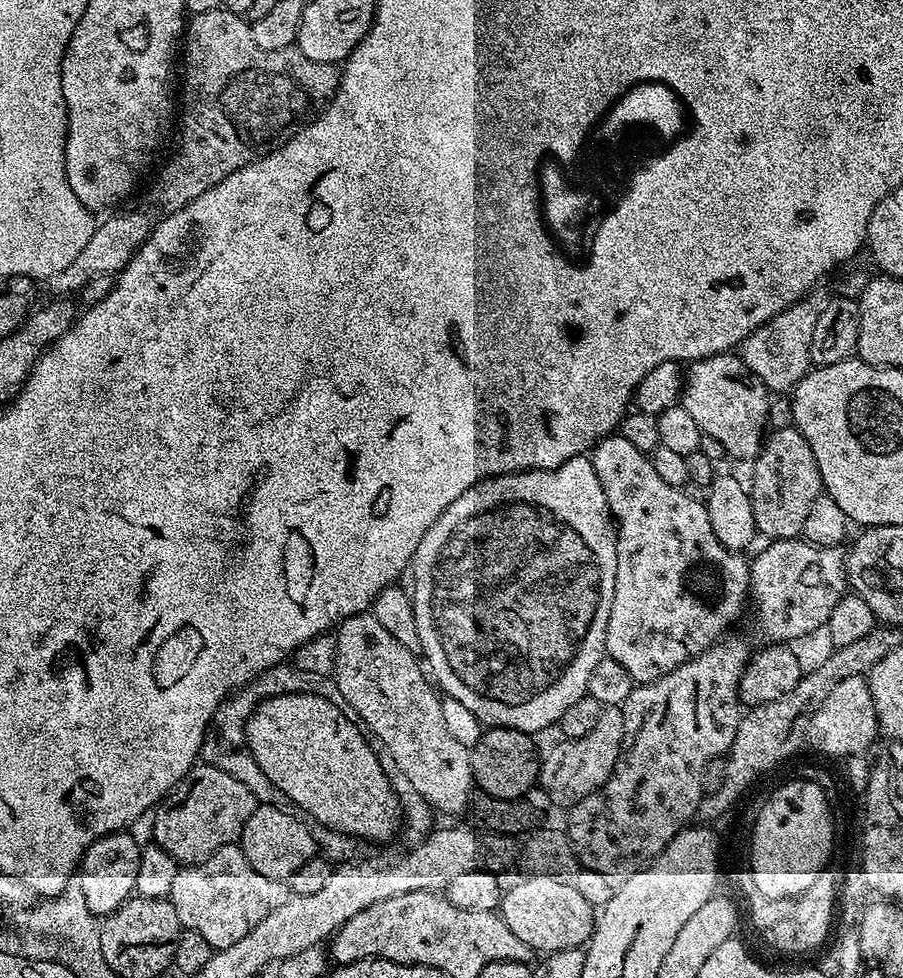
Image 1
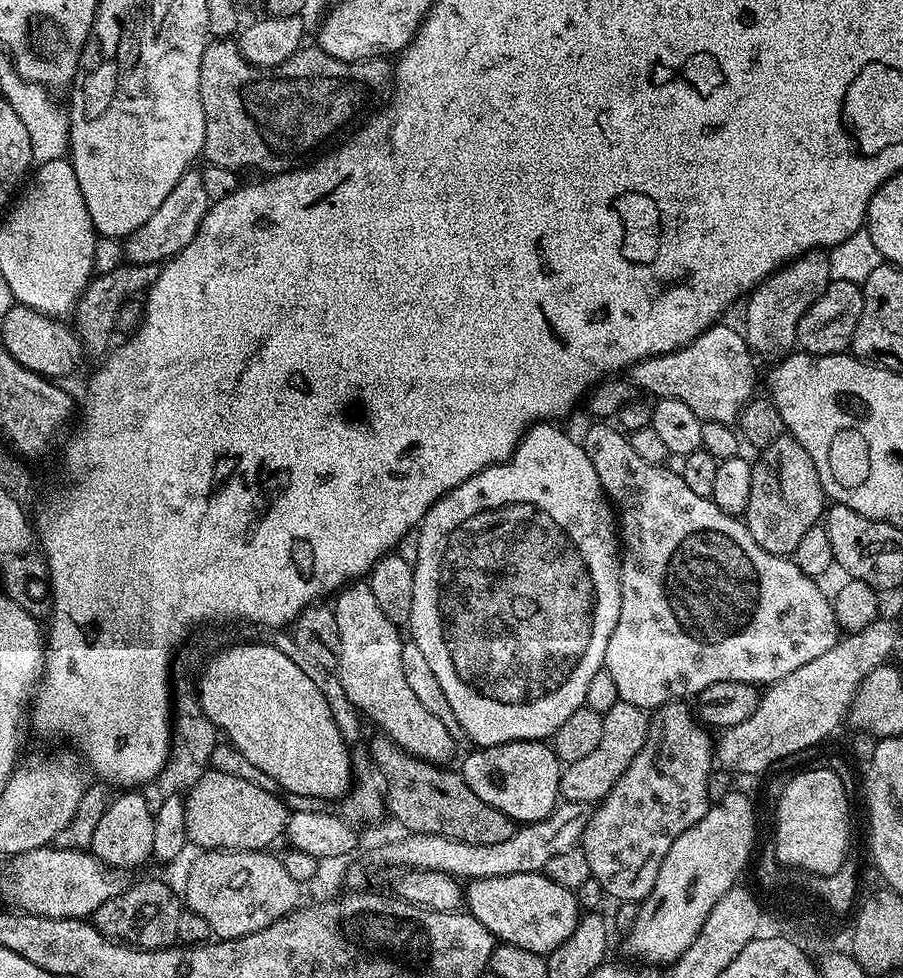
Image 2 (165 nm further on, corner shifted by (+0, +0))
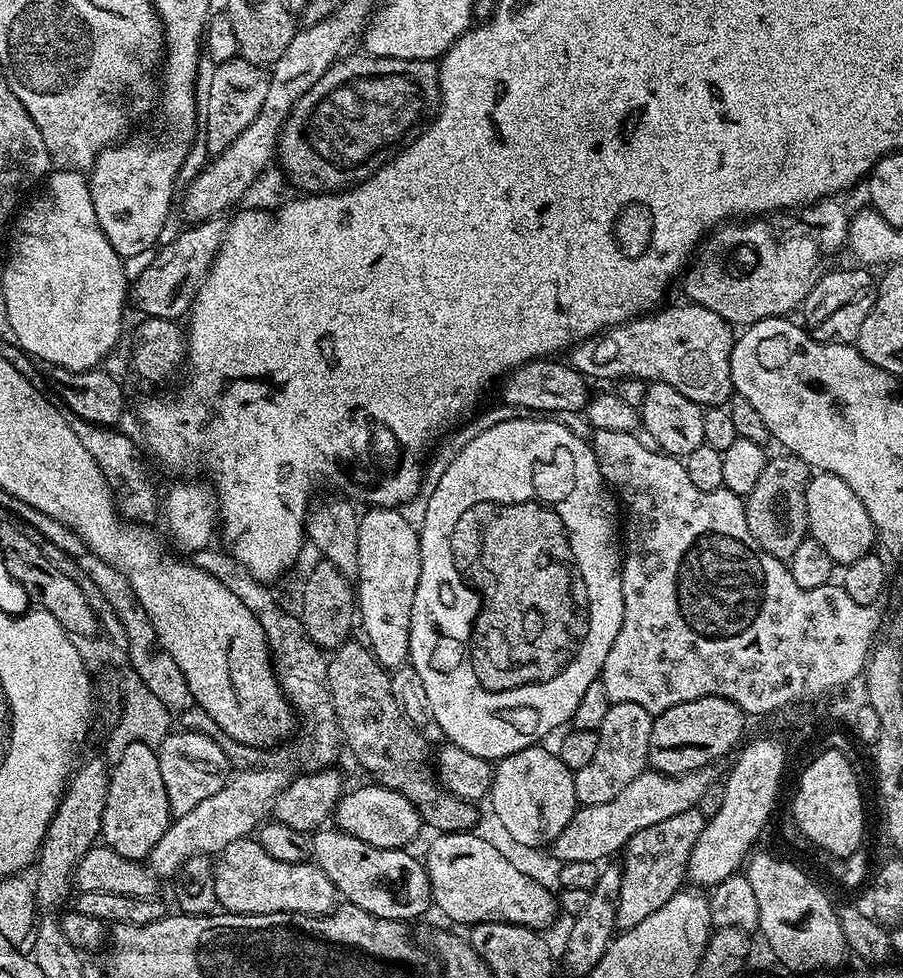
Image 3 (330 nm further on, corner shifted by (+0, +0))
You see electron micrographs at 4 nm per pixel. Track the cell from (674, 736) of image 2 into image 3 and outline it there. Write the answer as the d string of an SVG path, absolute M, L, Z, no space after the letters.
M694 807L686 810L686 814L674 814L674 818L658 822L658 826L646 826L646 830L638 830L638 834L628 840L622 849L624 864L622 890L616 911L617 929L638 926L642 918L650 918L654 910L666 906L666 902L670 902L670 898L685 887L690 854L705 823L706 817L701 814L699 807Z

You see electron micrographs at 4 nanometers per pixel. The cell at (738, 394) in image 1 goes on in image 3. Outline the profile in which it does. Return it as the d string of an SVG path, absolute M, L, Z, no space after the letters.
M691 302L683 303L676 304L673 308L664 306L651 314L627 320L625 324L606 328L597 336L592 336L584 343L575 345L570 352L572 367L593 381L596 379L615 382L626 378L638 378L674 386L674 390L678 390L678 394L686 394L686 398L690 398L690 402L704 408L727 405L734 395L732 375L730 374L730 354L734 343L733 325L726 323L721 316L714 314L714 310L710 310L706 306Z

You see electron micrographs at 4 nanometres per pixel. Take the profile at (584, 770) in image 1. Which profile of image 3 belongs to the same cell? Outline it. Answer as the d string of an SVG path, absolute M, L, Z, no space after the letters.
M634 702L613 704L598 729L598 751L594 753L594 758L590 758L586 766L575 769L574 794L577 805L602 806L602 802L610 802L625 786L630 786L638 774L645 772L649 767L648 751L653 719L653 713Z

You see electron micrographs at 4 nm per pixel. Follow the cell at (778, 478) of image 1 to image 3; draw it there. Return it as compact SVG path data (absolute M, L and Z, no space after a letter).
M795 454L773 455L758 477L754 490L744 500L746 526L750 534L754 534L754 542L766 554L787 561L794 554L798 542L808 536L808 515L806 514L806 490L810 479L810 469L801 458Z

